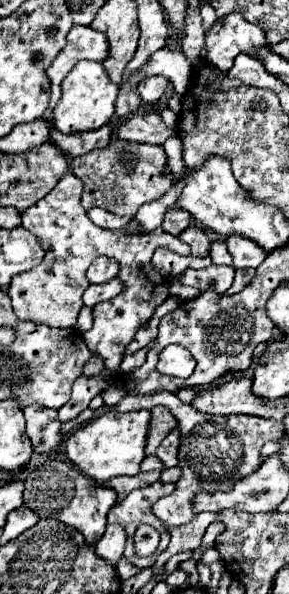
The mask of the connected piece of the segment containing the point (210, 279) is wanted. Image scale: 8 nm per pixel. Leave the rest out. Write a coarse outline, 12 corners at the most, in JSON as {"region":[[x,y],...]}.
{"region":[[210,265],[186,269],[180,283],[198,291],[226,293],[234,267]]}

